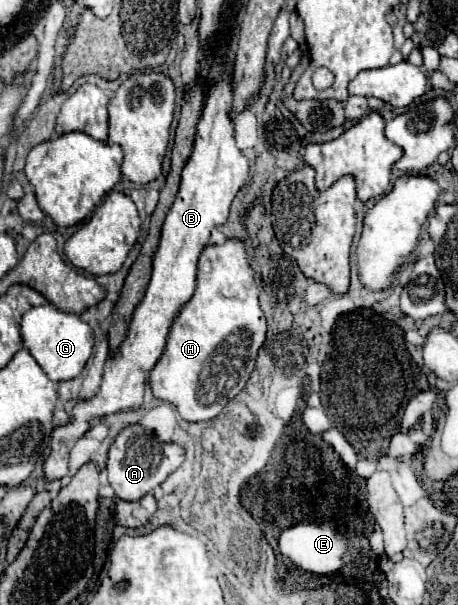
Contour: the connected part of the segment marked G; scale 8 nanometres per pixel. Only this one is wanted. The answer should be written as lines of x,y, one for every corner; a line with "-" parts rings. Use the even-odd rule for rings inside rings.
44,304
30,308
22,316
22,344
46,372
46,376
54,382
64,382
80,376
82,368
86,366
92,346
94,346
94,332
92,328
80,320
78,314
68,314
58,310
54,304

